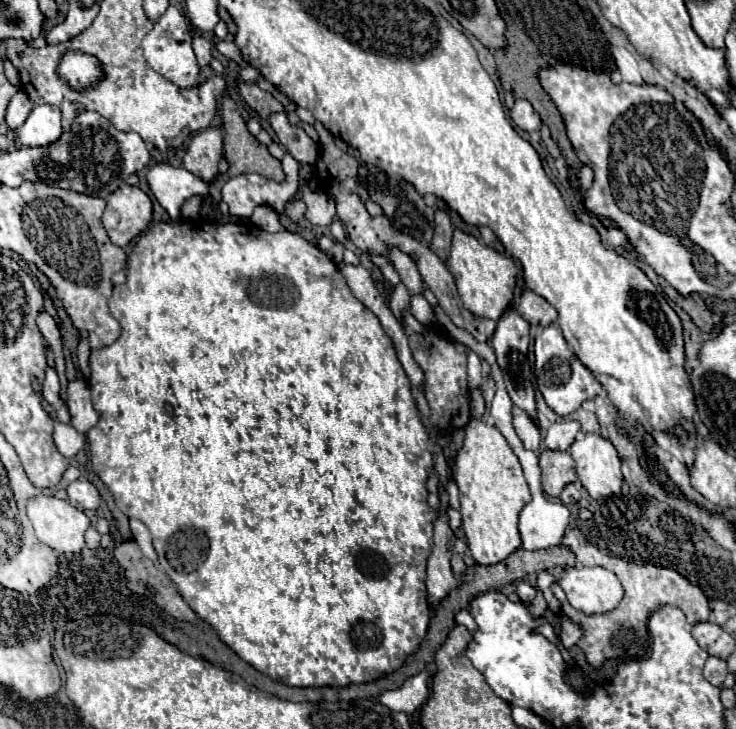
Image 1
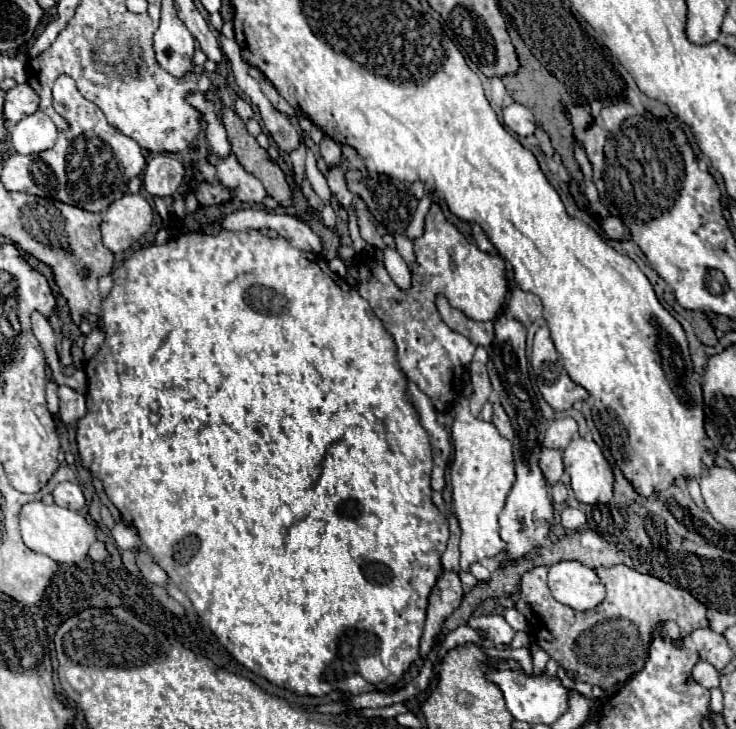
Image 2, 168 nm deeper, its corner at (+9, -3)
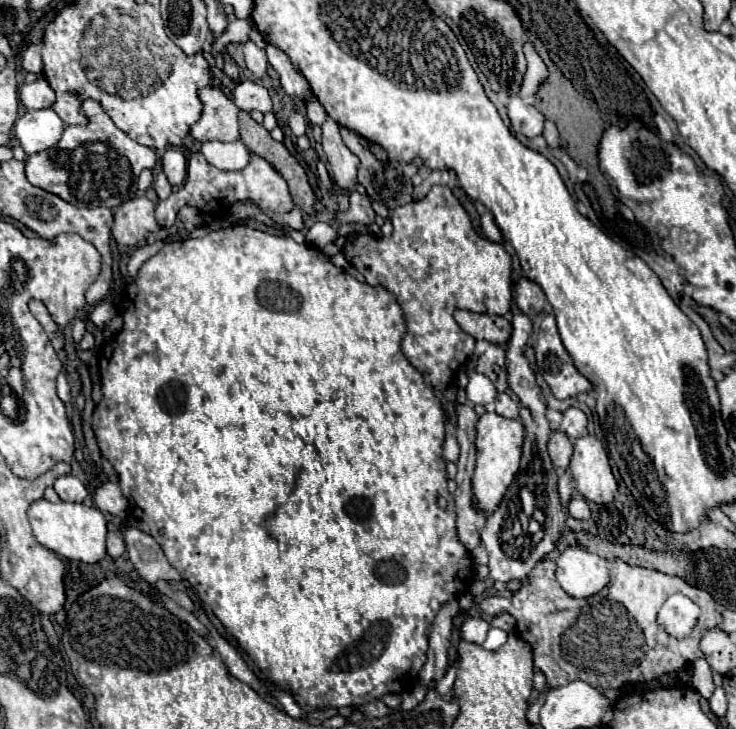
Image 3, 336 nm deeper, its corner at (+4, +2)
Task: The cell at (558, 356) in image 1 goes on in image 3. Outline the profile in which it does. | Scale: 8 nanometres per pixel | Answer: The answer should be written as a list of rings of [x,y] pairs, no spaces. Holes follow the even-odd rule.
[[[546,315],[540,325],[536,363],[556,399],[576,397],[578,393],[586,393],[592,389],[592,383],[578,373],[572,357],[564,349],[554,315]]]

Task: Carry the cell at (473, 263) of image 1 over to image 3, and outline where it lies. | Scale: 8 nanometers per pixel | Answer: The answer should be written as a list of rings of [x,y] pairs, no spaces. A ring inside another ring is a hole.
[[[436,185],[422,201],[412,201],[404,207],[392,211],[394,231],[390,237],[374,237],[368,233],[348,233],[344,235],[344,257],[364,275],[370,285],[384,285],[390,289],[400,307],[404,309],[408,331],[402,339],[402,353],[406,359],[424,375],[424,381],[434,389],[444,389],[448,381],[456,375],[462,363],[474,353],[475,339],[459,328],[454,317],[456,309],[470,309],[476,313],[506,315],[513,301],[512,257],[502,243],[482,239],[448,187]]]

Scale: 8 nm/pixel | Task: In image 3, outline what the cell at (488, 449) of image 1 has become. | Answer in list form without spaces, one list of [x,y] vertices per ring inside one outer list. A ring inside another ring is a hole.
[[[486,411],[478,419],[478,437],[476,437],[478,457],[476,457],[476,471],[472,477],[476,507],[484,511],[494,511],[498,507],[518,471],[522,457],[522,443],[524,443],[524,425],[520,423],[520,419],[506,419],[502,415],[496,415],[494,411],[490,413]]]

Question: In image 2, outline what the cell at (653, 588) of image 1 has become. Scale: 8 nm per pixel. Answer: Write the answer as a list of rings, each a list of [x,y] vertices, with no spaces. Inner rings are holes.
[[[617,564],[611,568],[601,568],[601,582],[607,582],[603,610],[575,612],[559,604],[553,596],[533,596],[533,590],[529,588],[529,572],[521,576],[521,598],[517,602],[517,610],[523,612],[527,622],[533,626],[539,646],[545,646],[547,654],[565,670],[577,672],[575,680],[609,690],[611,686],[637,674],[647,660],[651,634],[659,622],[677,620],[683,636],[695,628],[709,626],[705,606],[699,600],[659,578]],[[587,630],[589,638],[581,638]]]

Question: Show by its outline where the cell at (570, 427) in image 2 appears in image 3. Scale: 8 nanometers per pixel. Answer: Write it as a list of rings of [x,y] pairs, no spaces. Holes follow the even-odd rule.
[[[574,407],[566,409],[558,431],[566,433],[570,439],[576,439],[576,437],[584,435],[586,433],[586,415],[584,415],[584,411],[574,409]]]

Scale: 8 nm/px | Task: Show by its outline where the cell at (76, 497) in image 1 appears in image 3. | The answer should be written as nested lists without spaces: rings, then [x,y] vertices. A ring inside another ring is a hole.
[[[74,475],[58,477],[54,483],[54,491],[60,495],[62,501],[72,501],[72,503],[82,503],[88,495],[84,483]]]

